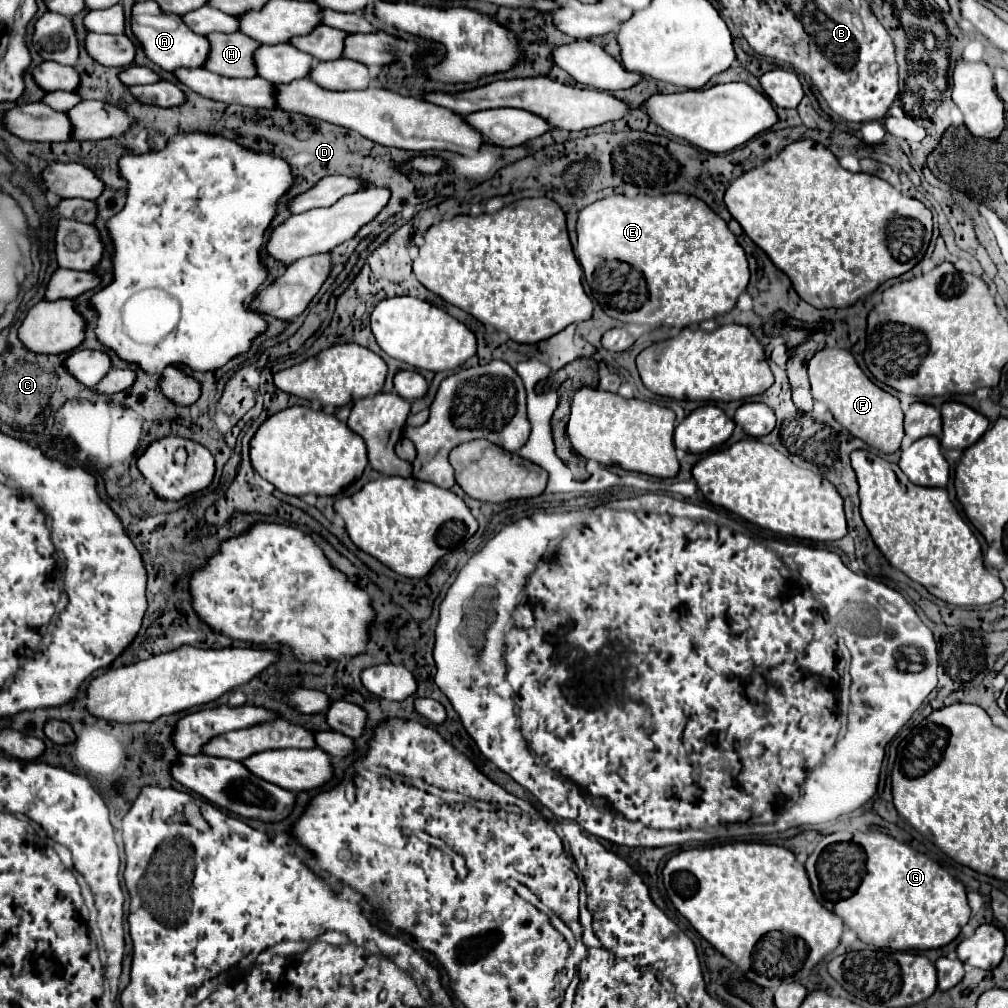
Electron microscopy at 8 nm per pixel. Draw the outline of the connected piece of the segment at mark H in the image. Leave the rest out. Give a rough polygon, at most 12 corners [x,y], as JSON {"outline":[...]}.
{"outline":[[241,32],[207,34],[203,68],[253,78],[259,42]]}

